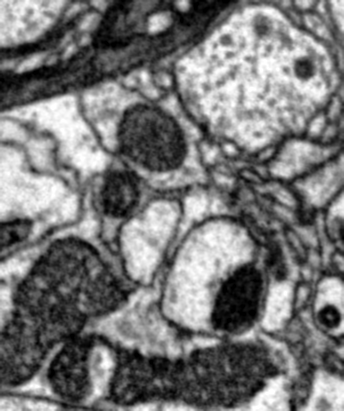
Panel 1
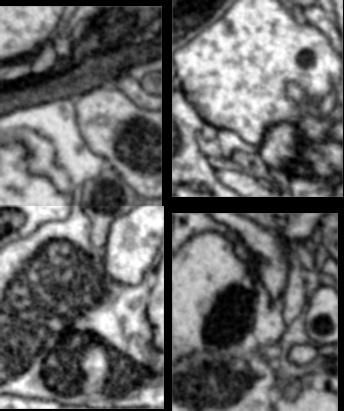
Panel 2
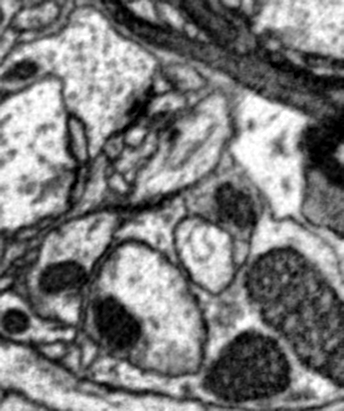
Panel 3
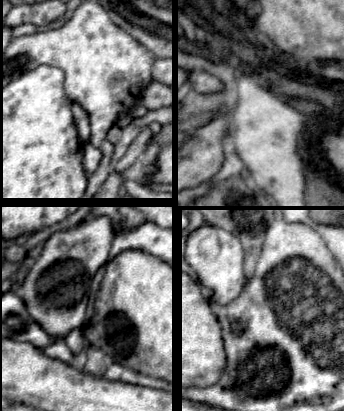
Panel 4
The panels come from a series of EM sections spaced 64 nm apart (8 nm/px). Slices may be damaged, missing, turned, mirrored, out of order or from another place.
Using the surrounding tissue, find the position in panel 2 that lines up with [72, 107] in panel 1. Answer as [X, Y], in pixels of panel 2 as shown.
[61, 113]

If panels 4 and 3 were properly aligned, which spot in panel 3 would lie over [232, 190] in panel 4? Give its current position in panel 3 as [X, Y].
[226, 190]

